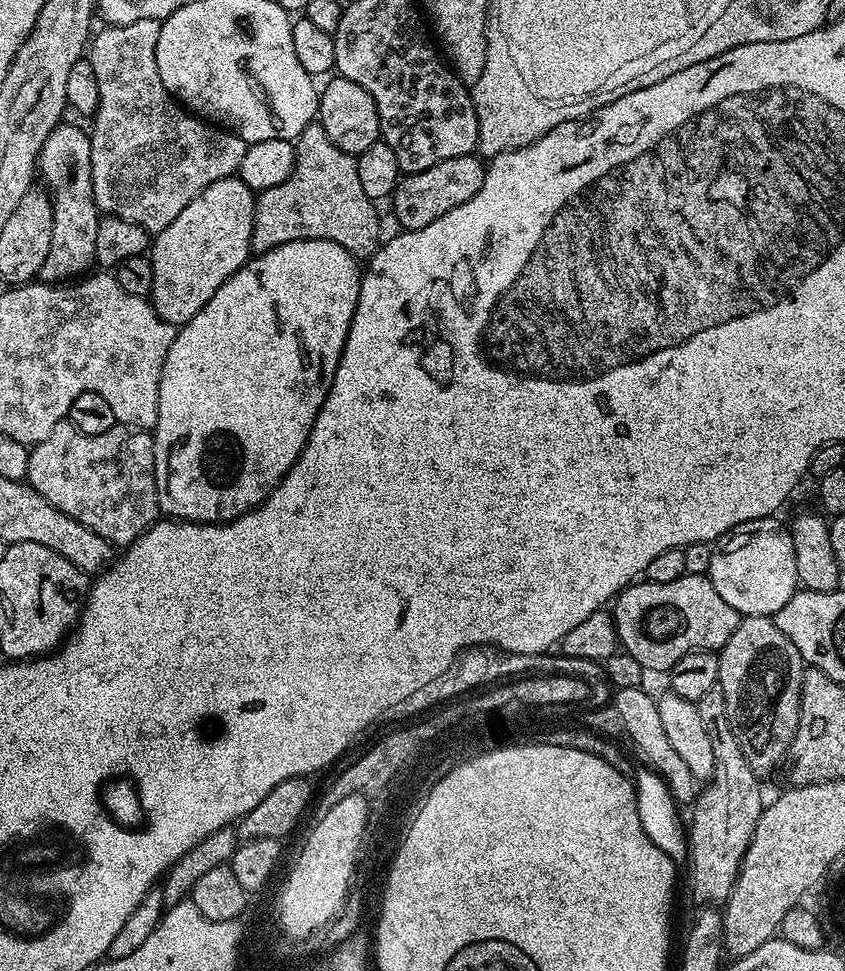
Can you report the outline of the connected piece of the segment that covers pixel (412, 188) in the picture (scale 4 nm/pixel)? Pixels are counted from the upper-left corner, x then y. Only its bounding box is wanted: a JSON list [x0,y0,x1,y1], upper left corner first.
[390,155,486,230]

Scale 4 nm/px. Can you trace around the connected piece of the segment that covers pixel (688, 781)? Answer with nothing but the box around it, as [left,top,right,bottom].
[614,688,698,805]

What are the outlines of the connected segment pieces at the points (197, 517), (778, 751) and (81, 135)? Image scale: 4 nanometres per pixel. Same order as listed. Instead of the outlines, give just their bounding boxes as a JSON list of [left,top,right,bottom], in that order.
[[154,240,362,524],[718,616,806,774],[38,122,102,282]]

